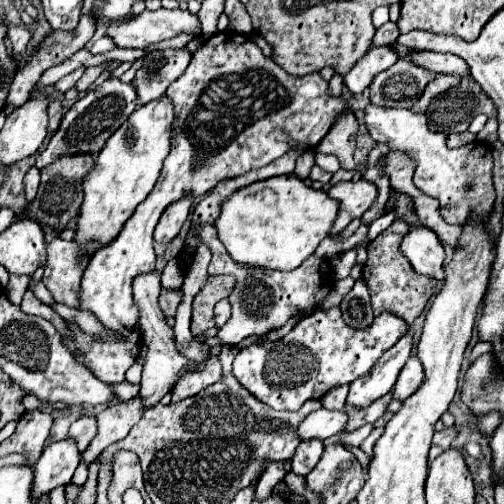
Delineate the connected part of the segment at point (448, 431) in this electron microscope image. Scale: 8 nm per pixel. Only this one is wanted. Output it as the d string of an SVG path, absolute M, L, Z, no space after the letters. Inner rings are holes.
M456 427L445 428L442 431L436 431L432 438L432 444L438 445L443 450L449 449L451 442L456 438L457 430Z

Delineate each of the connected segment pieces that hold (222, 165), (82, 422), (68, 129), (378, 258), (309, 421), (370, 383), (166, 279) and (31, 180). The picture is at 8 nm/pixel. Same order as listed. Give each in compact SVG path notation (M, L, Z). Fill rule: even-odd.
M231 30L213 34L203 42L203 46L193 52L187 70L167 88L167 98L173 102L175 120L173 120L173 134L171 134L171 152L163 162L159 180L147 200L139 204L135 216L127 220L119 236L107 246L101 248L89 262L87 270L83 272L81 280L81 294L79 294L79 310L87 310L95 314L95 318L103 324L103 328L117 334L117 338L125 340L103 340L101 336L93 336L83 332L75 322L65 320L69 328L69 336L63 336L63 344L75 356L79 364L83 364L95 378L105 384L119 384L125 380L125 372L139 356L141 344L141 328L139 328L139 306L133 302L133 280L141 274L155 270L155 252L153 252L153 230L157 220L161 218L163 210L179 202L183 196L201 196L207 194L219 180L245 174L249 170L261 168L283 156L291 148L291 144L303 148L315 148L331 130L335 120L343 116L349 108L343 96L329 94L329 82L323 80L317 72L307 76L293 76L287 74L281 66L277 66L271 58L261 54L261 48L243 34L233 34Z
M83 416L75 420L67 434L67 438L73 438L77 442L79 452L87 448L87 444L91 442L91 436L95 436L95 416Z
M119 78L105 80L95 90L89 90L85 96L81 96L65 114L59 130L51 138L49 146L43 154L37 156L37 168L45 168L47 164L53 164L61 156L69 154L99 154L99 148L103 148L105 140L135 112L139 100L135 96L135 88L131 84L123 84Z
M395 220L385 232L381 232L375 240L371 240L371 244L367 244L367 262L363 266L363 282L369 288L371 294L371 306L373 306L373 314L379 316L381 312L389 310L393 314L397 314L399 318L407 320L409 324L423 312L427 300L433 296L435 290L435 280L427 278L427 276L419 276L409 260L403 256L399 244L403 240L403 236L409 232L409 224L403 220Z
M319 408L319 410L311 412L311 414L297 426L297 436L299 436L301 440L309 440L309 438L325 440L325 438L329 438L329 436L339 434L345 424L347 424L347 414L345 414L345 412Z
M409 330L407 336L403 336L403 340L395 344L395 348L389 348L389 352L383 354L383 358L379 358L379 364L375 364L371 376L363 376L361 380L355 380L355 384L351 384L347 396L349 406L365 408L393 388L395 376L399 376L403 364L409 360L411 342L413 342L411 336L413 332Z
M169 260L163 274L161 274L161 282L163 282L163 288L169 288L169 290L179 290L181 284L183 284L183 276L179 272L179 266L177 266L177 260Z
M31 168L25 176L25 198L27 202L31 204L37 196L37 188L39 188L39 170L37 168Z

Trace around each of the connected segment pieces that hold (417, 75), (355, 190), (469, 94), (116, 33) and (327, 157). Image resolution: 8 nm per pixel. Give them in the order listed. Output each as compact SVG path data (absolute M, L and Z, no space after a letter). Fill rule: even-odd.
M397 60L391 68L373 78L369 86L371 104L387 108L411 108L433 78L433 72L419 68L409 60Z
M349 180L331 186L327 194L339 202L339 212L331 228L331 236L335 236L343 232L353 218L361 218L361 214L369 210L377 196L377 188L367 180Z
M471 76L435 96L425 110L429 128L443 134L465 132L477 114L485 114L491 118L497 114L497 110L493 100Z
M143 10L125 22L111 22L107 26L107 36L117 48L147 48L149 44L173 38L181 32L201 34L199 18L187 10Z
M316 153L315 163L325 171L328 171L332 174L341 168L337 157L331 154Z

